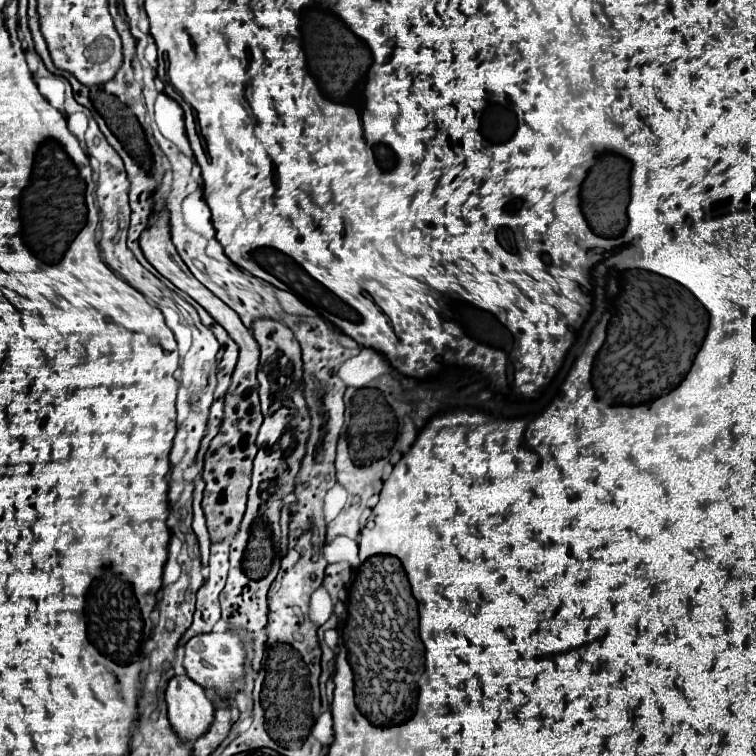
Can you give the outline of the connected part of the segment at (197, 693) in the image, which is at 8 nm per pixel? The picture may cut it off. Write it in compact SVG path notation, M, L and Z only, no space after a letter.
M186 675L170 679L166 703L172 731L184 745L188 745L188 749L192 749L194 741L208 733L214 721L214 705L206 699L204 689L194 681L188 681Z

